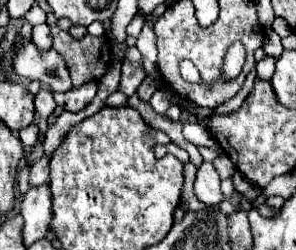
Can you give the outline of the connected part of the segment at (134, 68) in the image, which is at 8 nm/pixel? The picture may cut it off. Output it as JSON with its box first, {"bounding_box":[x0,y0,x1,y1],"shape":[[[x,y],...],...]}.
{"bounding_box":[120,59,146,97],"shape":[[[124,59],[122,63],[122,81],[120,81],[120,91],[130,97],[136,93],[138,85],[142,83],[142,79],[146,77],[146,71],[140,63],[132,63],[128,59]]]}

